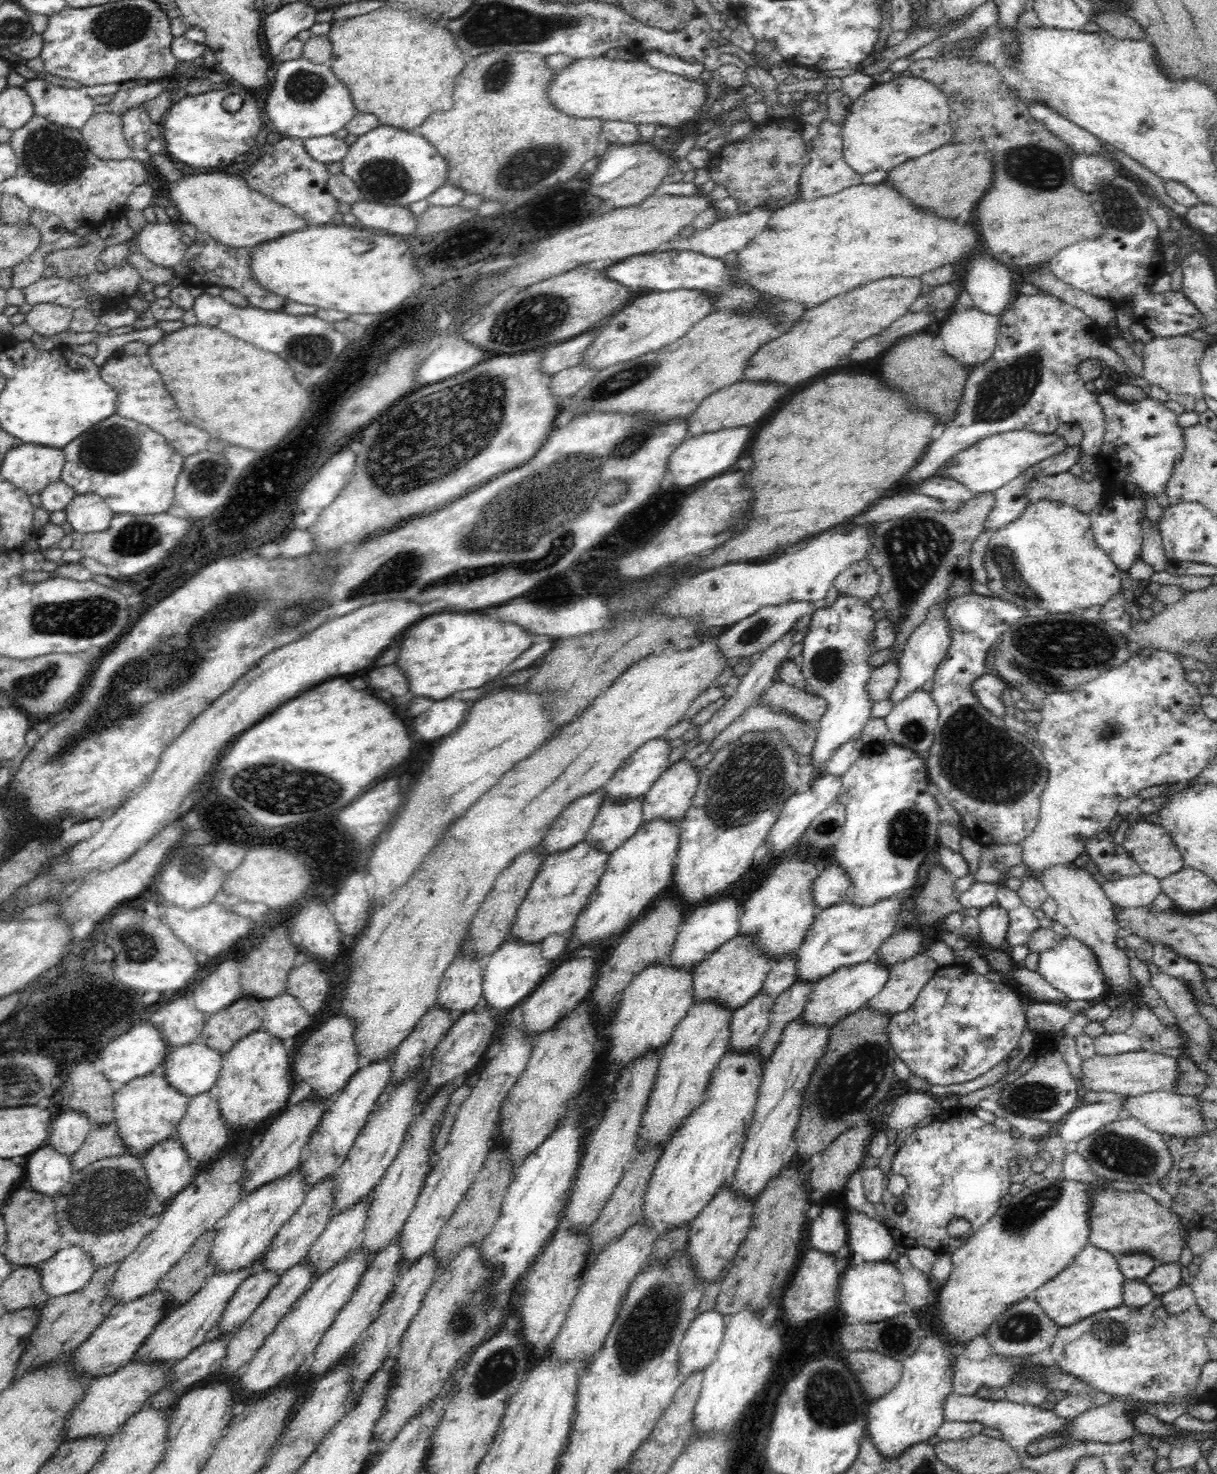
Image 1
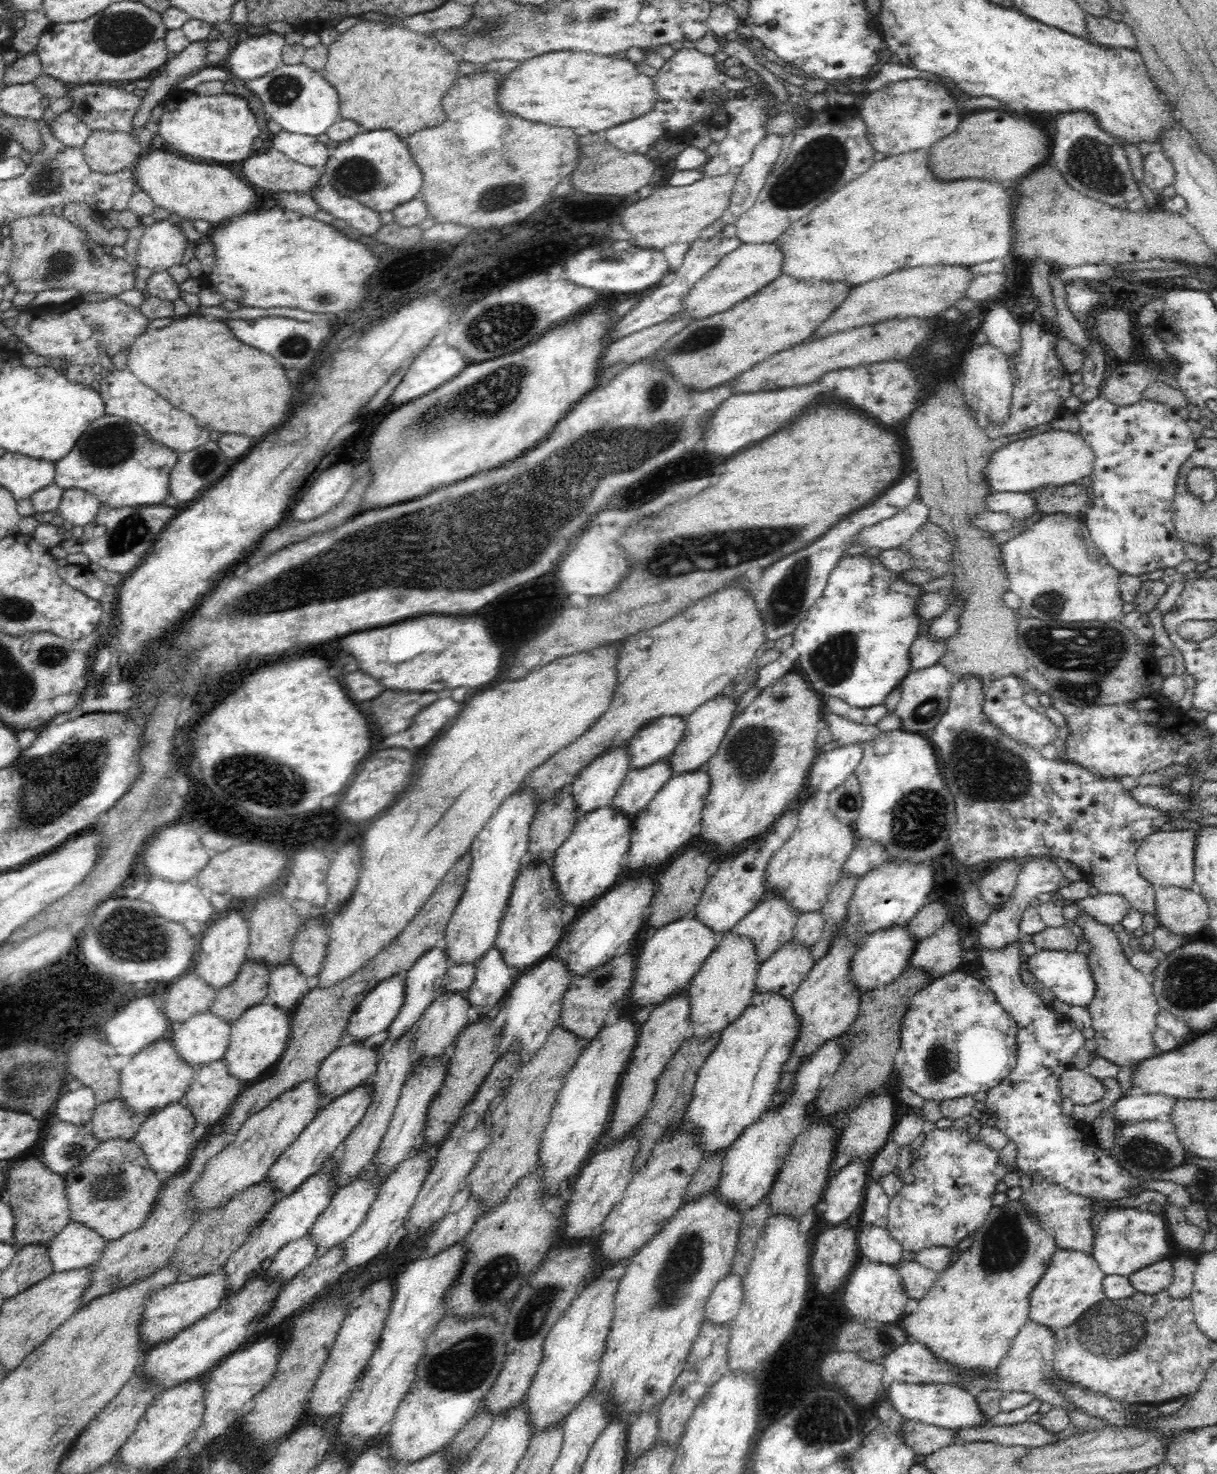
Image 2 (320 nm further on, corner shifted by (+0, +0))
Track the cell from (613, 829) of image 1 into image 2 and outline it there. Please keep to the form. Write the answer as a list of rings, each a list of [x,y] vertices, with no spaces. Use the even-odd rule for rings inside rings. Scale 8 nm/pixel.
[[[669,757],[661,758],[638,770],[630,770],[611,802],[612,808],[634,819],[655,798],[672,775]]]

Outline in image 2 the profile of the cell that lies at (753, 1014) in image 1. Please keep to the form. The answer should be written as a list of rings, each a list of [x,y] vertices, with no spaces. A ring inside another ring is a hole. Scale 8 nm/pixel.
[[[794,939],[784,944],[760,965],[754,990],[792,998],[814,964],[810,950],[811,947],[800,945]]]

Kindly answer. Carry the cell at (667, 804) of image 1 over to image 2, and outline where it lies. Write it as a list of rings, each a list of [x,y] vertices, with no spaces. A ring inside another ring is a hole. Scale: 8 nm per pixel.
[[[718,695],[704,702],[689,714],[685,721],[687,727],[684,736],[679,740],[678,746],[669,756],[670,765],[672,765],[672,774],[679,775],[687,772],[694,772],[706,766],[707,762],[716,754],[724,736],[734,718],[737,702],[733,695]]]

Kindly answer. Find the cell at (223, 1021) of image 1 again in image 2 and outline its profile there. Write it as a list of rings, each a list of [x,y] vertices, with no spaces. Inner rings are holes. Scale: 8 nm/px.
[[[245,959],[234,982],[217,991],[209,1011],[225,1021],[239,1019],[251,1006],[267,1000],[269,980],[264,963]]]

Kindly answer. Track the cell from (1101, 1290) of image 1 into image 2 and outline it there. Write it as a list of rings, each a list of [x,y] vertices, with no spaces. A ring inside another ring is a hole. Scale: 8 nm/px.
[[[1056,1249],[1048,1270],[1030,1296],[1029,1320],[1047,1326],[1053,1332],[1076,1322],[1085,1311],[1104,1300],[1102,1282],[1106,1278],[1098,1262],[1090,1253]]]

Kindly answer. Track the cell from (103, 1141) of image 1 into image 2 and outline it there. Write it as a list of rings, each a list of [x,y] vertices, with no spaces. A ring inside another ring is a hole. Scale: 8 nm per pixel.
[[[118,1097],[98,1103],[89,1124],[101,1143],[110,1139],[130,1140],[142,1123],[143,1119],[134,1115]]]

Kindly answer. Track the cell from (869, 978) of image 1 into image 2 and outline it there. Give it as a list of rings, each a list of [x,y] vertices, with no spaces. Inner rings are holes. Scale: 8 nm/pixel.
[[[908,925],[895,926],[876,930],[868,935],[862,946],[852,956],[850,966],[850,981],[860,989],[860,992],[876,990],[894,982],[910,965],[910,958],[914,954],[919,942],[913,938]]]

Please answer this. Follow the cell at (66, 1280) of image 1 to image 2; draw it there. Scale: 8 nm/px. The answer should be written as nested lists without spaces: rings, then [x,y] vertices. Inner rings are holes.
[[[70,1219],[68,1224],[48,1242],[48,1256],[52,1259],[53,1272],[63,1273],[68,1270],[84,1270],[87,1266],[94,1265],[102,1256],[106,1239],[102,1238],[95,1230]]]

